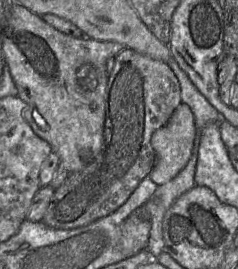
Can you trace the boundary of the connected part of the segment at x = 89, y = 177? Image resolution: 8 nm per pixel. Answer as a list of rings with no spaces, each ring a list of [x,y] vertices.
[[[124,48],[123,50],[121,50],[114,58],[113,68],[109,74],[109,79],[107,83],[107,88],[105,93],[105,122],[104,122],[104,132],[103,132],[103,143],[101,149],[96,155],[96,157],[93,159],[93,161],[91,161],[88,165],[86,165],[82,170],[70,173],[67,179],[65,180],[65,182],[55,190],[42,222],[48,227],[54,229],[74,229],[89,225],[97,221],[98,219],[110,215],[111,213],[115,212],[119,207],[121,207],[128,200],[130,195],[135,191],[135,189],[138,187],[140,182],[145,177],[150,175],[156,162],[155,151],[151,145],[152,134],[157,129],[163,127],[167,123],[173,111],[180,103],[181,103],[180,84],[174,72],[170,69],[167,63],[150,58],[130,48]]]

